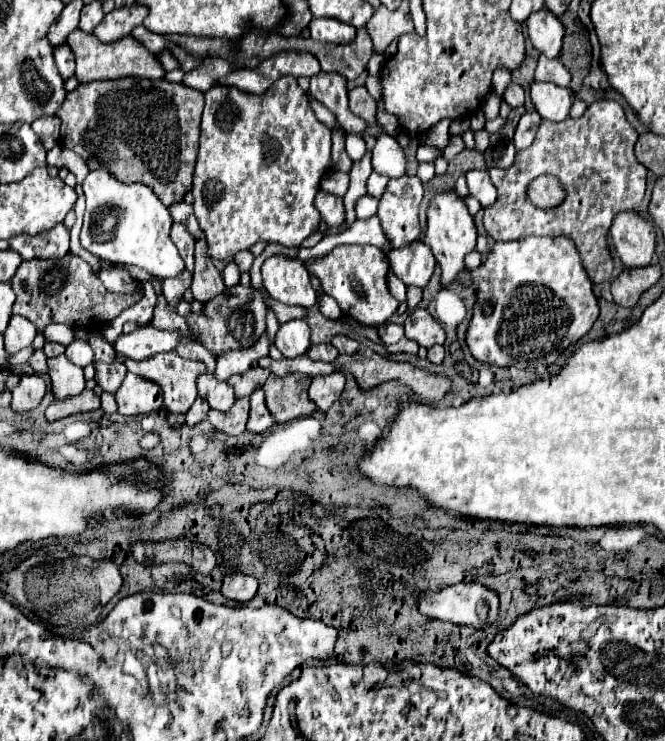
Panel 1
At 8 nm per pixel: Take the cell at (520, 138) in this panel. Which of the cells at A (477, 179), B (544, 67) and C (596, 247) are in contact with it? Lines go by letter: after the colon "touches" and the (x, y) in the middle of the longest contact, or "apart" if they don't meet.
A: apart
B: apart
C: touches (533, 138)

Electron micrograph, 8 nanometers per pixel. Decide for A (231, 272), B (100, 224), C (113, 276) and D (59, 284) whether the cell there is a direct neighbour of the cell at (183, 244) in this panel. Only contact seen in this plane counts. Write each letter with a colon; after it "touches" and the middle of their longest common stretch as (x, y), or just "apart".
A: apart
B: touches (176, 247)
C: apart
D: apart

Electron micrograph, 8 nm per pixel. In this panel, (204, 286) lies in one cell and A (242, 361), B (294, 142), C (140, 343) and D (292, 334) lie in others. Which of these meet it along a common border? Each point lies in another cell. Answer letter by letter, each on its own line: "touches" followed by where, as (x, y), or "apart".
A: apart
B: touches (208, 253)
C: apart
D: apart

